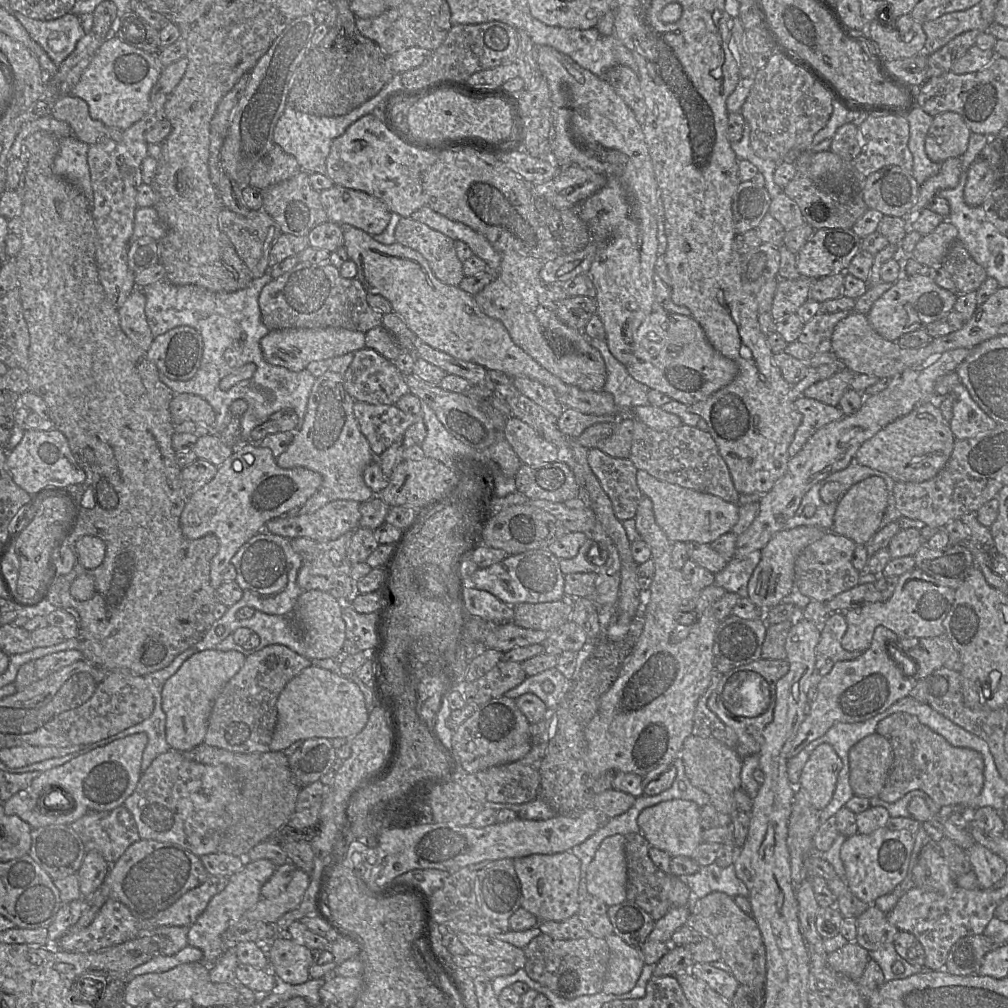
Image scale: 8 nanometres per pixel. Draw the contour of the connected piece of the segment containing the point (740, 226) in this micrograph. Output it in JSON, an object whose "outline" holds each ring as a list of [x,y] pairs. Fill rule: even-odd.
{"outline":[[[754,181],[741,182],[734,195],[732,204],[734,227],[736,235],[755,229],[768,213],[771,196],[765,187],[759,187]]]}

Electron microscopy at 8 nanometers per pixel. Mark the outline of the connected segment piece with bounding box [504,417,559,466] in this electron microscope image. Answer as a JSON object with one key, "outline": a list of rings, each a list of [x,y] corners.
{"outline":[[[515,417],[505,421],[504,435],[522,464],[529,466],[556,462],[558,448],[539,436],[533,428]]]}

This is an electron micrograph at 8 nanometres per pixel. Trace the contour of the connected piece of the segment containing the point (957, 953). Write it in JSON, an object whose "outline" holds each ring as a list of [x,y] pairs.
{"outline":[[[984,933],[962,937],[951,947],[943,969],[952,975],[977,975],[983,958],[995,947]]]}

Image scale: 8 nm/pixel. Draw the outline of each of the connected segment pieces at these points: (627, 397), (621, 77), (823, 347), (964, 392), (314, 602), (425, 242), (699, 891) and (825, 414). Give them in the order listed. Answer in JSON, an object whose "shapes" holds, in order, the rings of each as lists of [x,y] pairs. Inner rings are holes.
{"shapes":[[[[587,338],[590,345],[597,349],[604,361],[606,380],[602,391],[610,393],[618,407],[621,417],[631,417],[630,409],[650,405],[649,388],[630,376],[626,367],[609,351],[605,339]]],[[[616,65],[608,69],[603,78],[633,111],[639,123],[643,124],[646,108],[637,73],[628,66]]],[[[852,311],[836,313],[817,313],[808,322],[804,323],[798,341],[804,344],[813,354],[832,351],[831,337],[839,321],[847,317]]],[[[960,382],[949,394],[953,402],[953,416],[949,426],[957,440],[973,438],[998,425],[971,398],[967,388]]],[[[320,590],[302,591],[293,608],[293,620],[300,627],[306,658],[335,658],[342,652],[346,626],[342,618],[342,606],[331,594]]],[[[411,217],[399,220],[395,242],[419,252],[441,282],[458,286],[464,278],[463,262],[458,258],[455,241]]],[[[716,864],[701,867],[691,875],[678,876],[690,888],[690,902],[702,898],[712,892],[748,897],[749,890],[736,876],[734,865],[721,868]]],[[[806,397],[796,398],[794,405],[802,414],[802,421],[788,450],[790,458],[803,448],[817,430],[844,416],[843,411],[838,406],[831,406]]]]}

